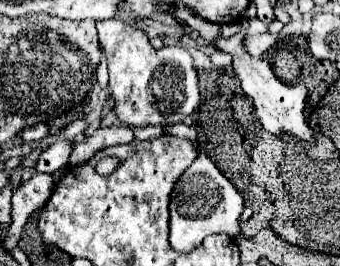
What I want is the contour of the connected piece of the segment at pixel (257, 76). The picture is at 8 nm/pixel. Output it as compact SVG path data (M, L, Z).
M238 33L230 39L224 39L224 37L218 37L212 41L212 45L228 55L232 55L232 69L234 73L238 75L240 79L240 85L242 85L242 91L252 99L254 103L254 109L258 113L258 119L262 121L264 129L270 131L272 135L280 137L280 135L288 135L296 141L304 141L304 143L312 143L314 145L314 131L310 129L310 125L306 123L306 117L304 117L304 85L286 85L282 81L276 79L276 75L272 73L272 67L266 59L254 59L252 55L246 53L244 49L244 35Z

